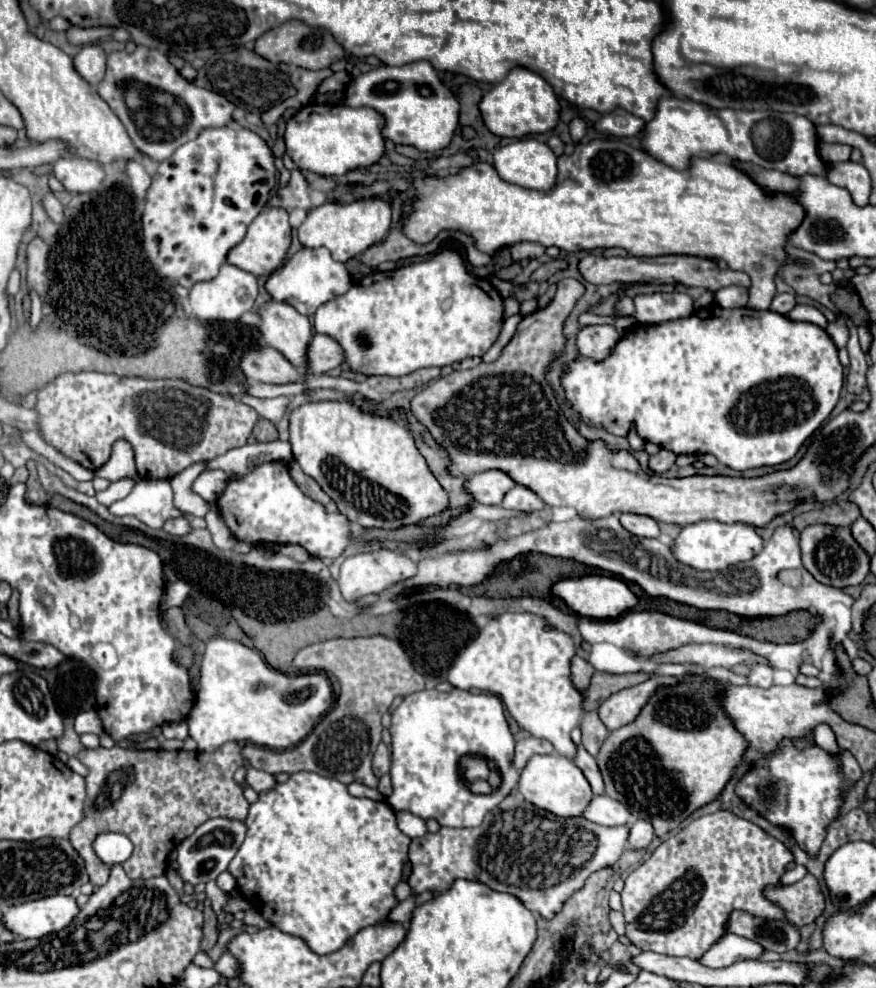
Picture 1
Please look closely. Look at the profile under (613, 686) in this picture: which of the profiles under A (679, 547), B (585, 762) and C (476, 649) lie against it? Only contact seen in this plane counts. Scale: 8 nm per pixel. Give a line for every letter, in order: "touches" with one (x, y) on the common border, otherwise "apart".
A: apart
B: apart
C: touches (583, 702)

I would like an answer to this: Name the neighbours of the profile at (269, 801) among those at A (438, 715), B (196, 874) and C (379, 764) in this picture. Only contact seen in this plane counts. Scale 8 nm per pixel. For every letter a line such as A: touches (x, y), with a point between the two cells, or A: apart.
A: touches (389, 805)
B: touches (239, 845)
C: apart

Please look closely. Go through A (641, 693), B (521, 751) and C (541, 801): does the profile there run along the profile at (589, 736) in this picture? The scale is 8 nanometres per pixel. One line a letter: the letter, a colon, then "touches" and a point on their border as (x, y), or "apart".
A: touches (601, 721)
B: apart
C: apart

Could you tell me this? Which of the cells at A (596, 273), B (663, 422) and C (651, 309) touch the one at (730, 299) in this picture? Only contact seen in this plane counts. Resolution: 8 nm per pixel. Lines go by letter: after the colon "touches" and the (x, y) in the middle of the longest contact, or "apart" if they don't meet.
A: touches (731, 284)
B: touches (727, 308)
C: apart

